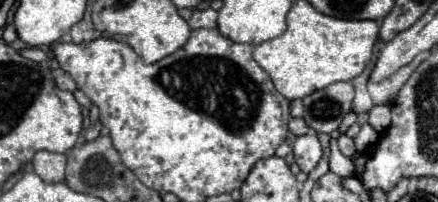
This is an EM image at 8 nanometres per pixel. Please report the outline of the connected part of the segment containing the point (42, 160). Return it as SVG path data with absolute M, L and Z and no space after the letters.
M38 151L32 159L34 171L42 177L42 181L64 181L66 171L66 155L50 153L50 151Z

